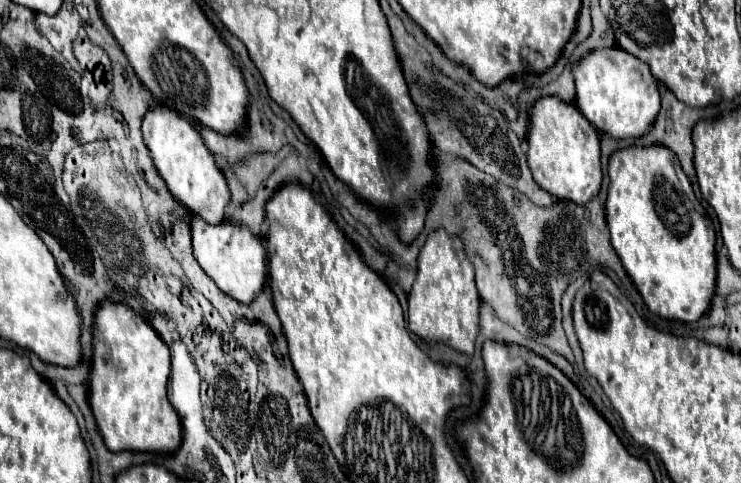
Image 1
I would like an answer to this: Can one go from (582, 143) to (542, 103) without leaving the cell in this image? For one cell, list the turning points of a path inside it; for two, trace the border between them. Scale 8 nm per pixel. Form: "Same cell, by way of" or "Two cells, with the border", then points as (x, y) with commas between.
Same cell, by way of (575, 143), (568, 134)

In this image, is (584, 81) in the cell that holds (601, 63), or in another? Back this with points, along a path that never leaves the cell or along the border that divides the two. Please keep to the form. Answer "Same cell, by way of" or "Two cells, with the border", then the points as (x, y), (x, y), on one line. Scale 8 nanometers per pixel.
Same cell, by way of (592, 77), (586, 84)

